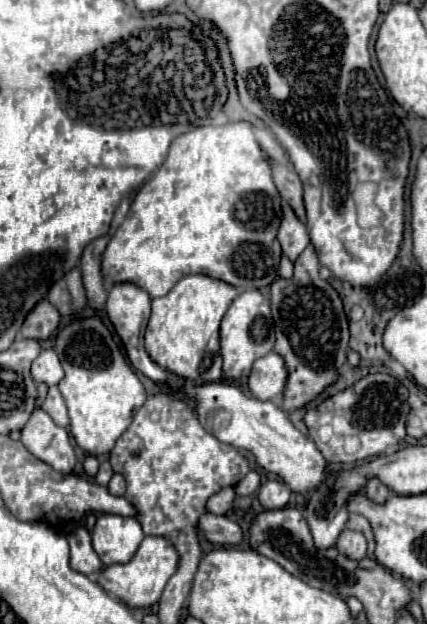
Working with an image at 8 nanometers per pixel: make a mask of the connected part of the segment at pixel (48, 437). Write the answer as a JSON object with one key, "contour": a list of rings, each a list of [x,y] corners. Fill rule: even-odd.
{"contour":[[[34,410],[22,428],[22,436],[30,454],[42,462],[48,462],[56,472],[74,472],[76,454],[70,444],[70,436],[62,426],[54,424],[54,420],[44,410]]]}

